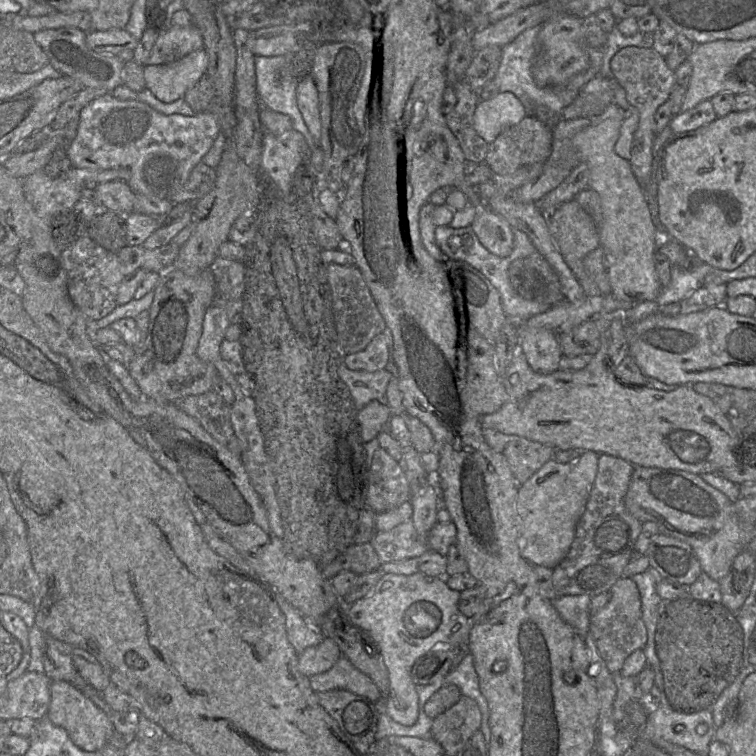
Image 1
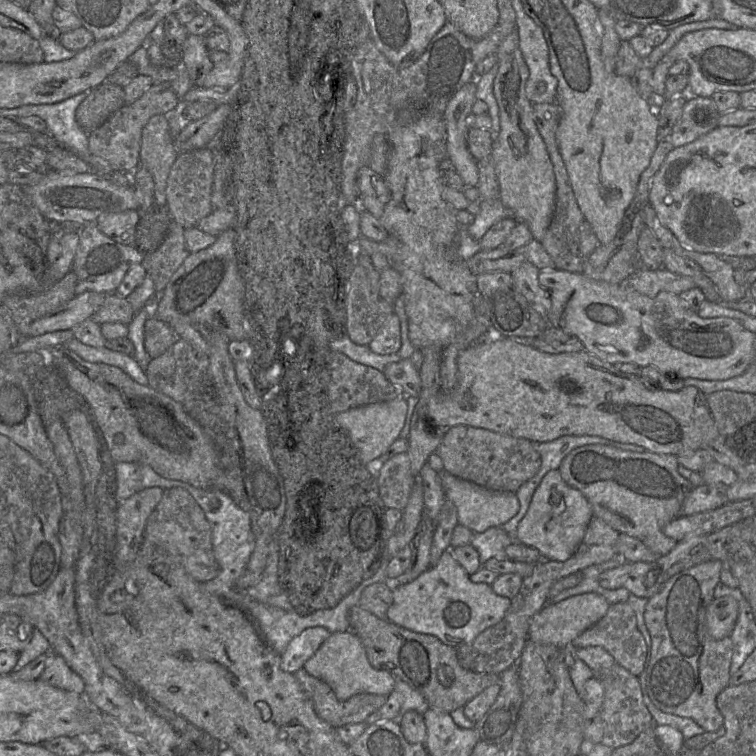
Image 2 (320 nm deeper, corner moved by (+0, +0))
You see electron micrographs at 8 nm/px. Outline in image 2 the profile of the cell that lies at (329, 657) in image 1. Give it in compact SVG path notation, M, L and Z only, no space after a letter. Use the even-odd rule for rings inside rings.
M321 626L309 627L295 636L281 653L280 667L283 671L294 673L314 655L330 632Z

